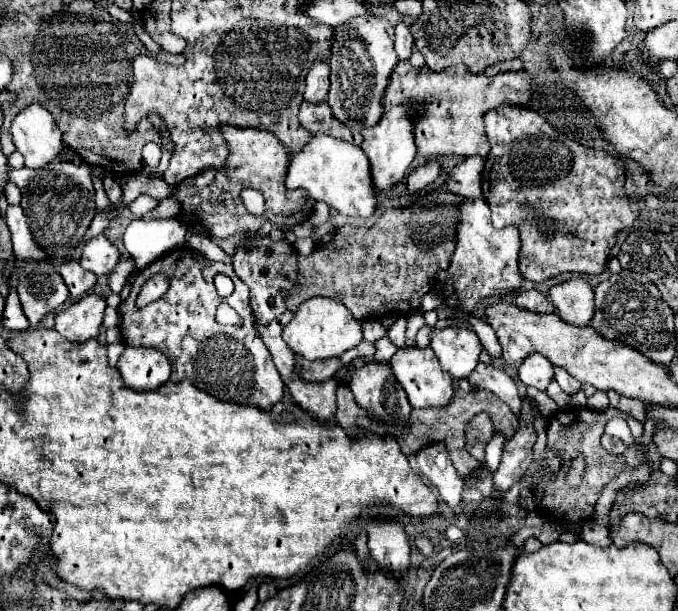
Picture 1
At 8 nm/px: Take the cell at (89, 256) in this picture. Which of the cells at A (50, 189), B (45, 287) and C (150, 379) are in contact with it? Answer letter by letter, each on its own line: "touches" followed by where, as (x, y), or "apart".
A: touches (80, 248)
B: apart
C: apart

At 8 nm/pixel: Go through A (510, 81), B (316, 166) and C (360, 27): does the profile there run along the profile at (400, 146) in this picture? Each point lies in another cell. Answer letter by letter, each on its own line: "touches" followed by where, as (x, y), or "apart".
A: touches (411, 121)
B: touches (369, 168)
C: touches (375, 124)

